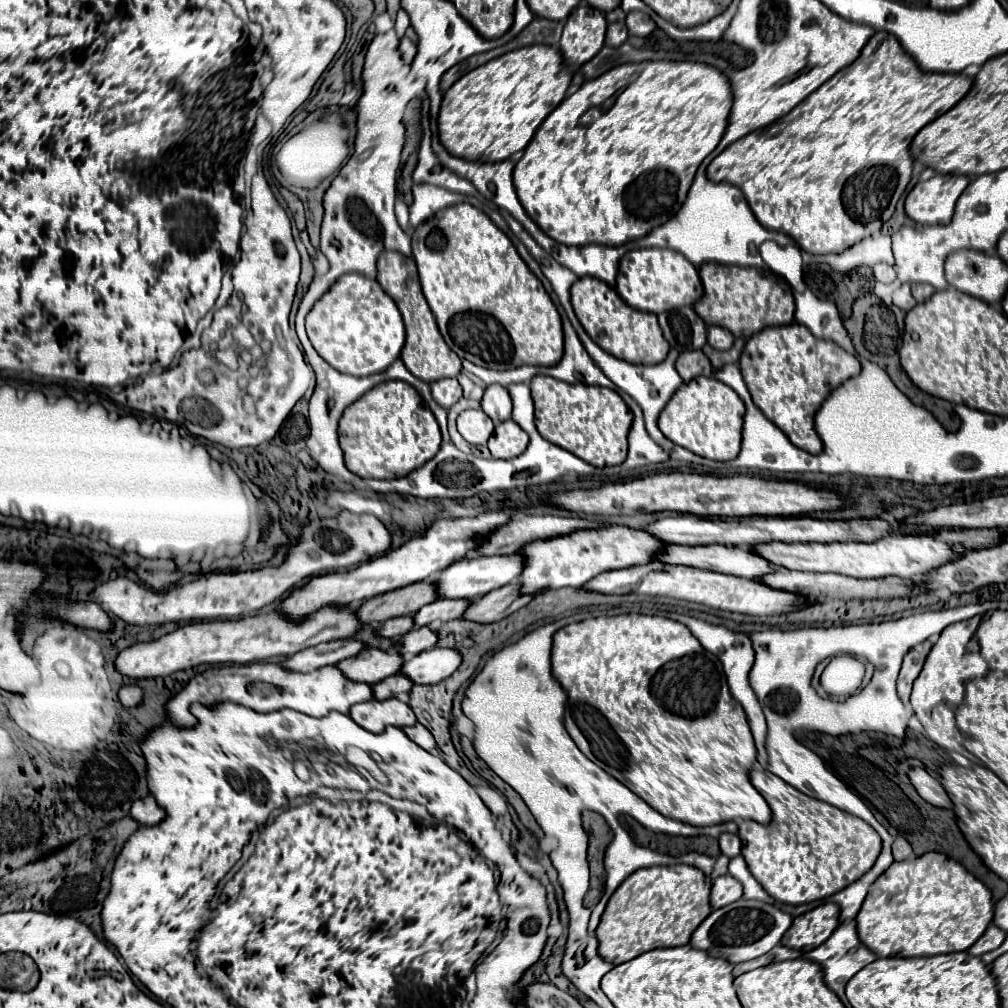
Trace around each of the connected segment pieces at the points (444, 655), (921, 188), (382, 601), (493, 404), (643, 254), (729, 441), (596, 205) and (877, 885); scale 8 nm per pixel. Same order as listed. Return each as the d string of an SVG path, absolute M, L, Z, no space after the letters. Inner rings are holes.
M433 648L403 662L401 674L413 684L437 684L451 676L461 664L461 654L451 648Z
M935 174L927 182L917 182L915 188L905 198L905 212L919 224L949 224L955 210L955 202L967 188L967 184L969 184L967 176L951 176L951 174Z
M429 580L411 584L405 588L397 588L397 590L391 590L381 596L365 600L355 610L355 616L359 616L361 624L383 624L389 618L415 614L421 606L435 600L433 590L435 588Z
M493 384L493 386L487 386L485 390L485 396L481 400L481 408L483 412L495 422L505 422L511 418L511 396L507 392L507 388L499 386L499 384Z
M669 248L629 250L619 262L615 290L631 308L653 314L661 314L677 306L693 306L703 296L698 267L693 266L681 252Z
M693 378L685 382L659 416L659 430L675 444L709 460L733 460L739 454L745 404L735 390L717 378Z
M653 60L653 62L635 62L635 64L623 64L623 66L611 68L609 72L601 74L599 78L587 80L575 94L567 96L543 120L543 124L537 128L533 140L527 144L527 148L523 152L523 158L517 162L517 170L513 170L513 182L515 182L515 190L517 190L517 196L519 196L519 202L525 208L525 212L529 214L529 218L547 236L551 236L553 240L557 240L561 244L569 244L569 246L583 246L583 244L619 246L619 244L625 244L625 242L643 238L655 226L659 226L665 220L669 220L675 214L675 210L685 202L687 192L689 192L689 188L693 184L693 178L695 178L695 172L697 172L699 164L705 160L705 156L709 156L717 148L721 136L725 134L731 104L733 104L733 94L731 94L729 80L725 78L723 72L719 72L717 68L713 68L709 64ZM635 198L641 200L641 208L631 208L637 202L629 202L629 200L635 200Z
M927 852L917 858L893 862L891 868L885 870L871 884L869 894L855 920L861 942L881 958L935 956L935 954L967 950L969 946L973 946L993 920L993 902L989 888L973 874L969 874L961 864L957 864L953 858L941 852Z

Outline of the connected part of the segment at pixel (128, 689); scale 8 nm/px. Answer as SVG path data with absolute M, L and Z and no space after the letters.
M123 686L121 690L119 690L119 700L121 700L121 704L125 706L125 708L135 708L135 706L139 706L141 704L141 698L143 698L143 692L141 692L141 688L139 686Z

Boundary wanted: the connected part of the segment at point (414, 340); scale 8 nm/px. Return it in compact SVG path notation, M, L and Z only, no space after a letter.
M383 252L377 262L377 282L395 300L395 304L399 306L399 312L403 314L407 340L401 352L401 360L407 366L407 370L413 376L421 378L423 382L435 382L439 378L455 378L461 372L461 360L457 354L453 354L453 350L445 344L443 336L439 334L435 318L421 292L415 260L397 252Z

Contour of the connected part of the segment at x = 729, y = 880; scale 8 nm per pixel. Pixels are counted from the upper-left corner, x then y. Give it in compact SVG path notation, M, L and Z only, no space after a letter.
M729 874L719 876L713 882L713 888L711 888L711 908L717 910L717 908L721 908L725 904L737 902L741 896L743 896L743 888L741 888L739 880L735 880Z

